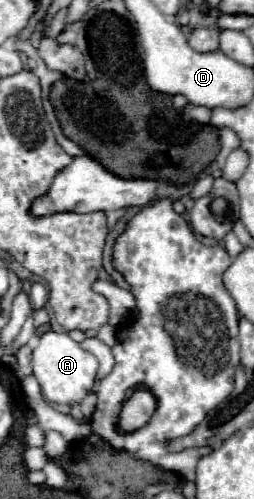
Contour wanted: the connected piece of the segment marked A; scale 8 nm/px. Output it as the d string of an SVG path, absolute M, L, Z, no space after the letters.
M45 332L39 338L37 348L33 350L31 366L39 382L41 394L47 402L79 404L93 390L97 374L97 358L93 354L87 354L75 340L67 336L67 332Z

